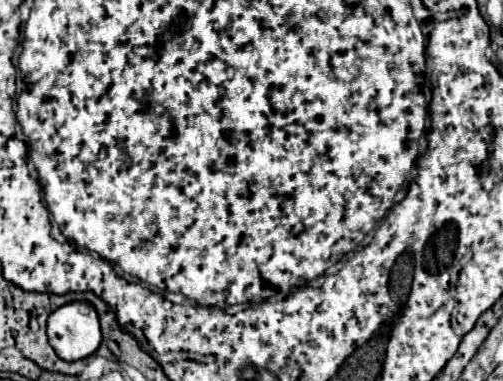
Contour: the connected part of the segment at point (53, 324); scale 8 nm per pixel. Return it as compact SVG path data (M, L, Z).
M73 302L57 308L47 320L49 344L65 362L85 360L101 344L99 318L87 302Z

